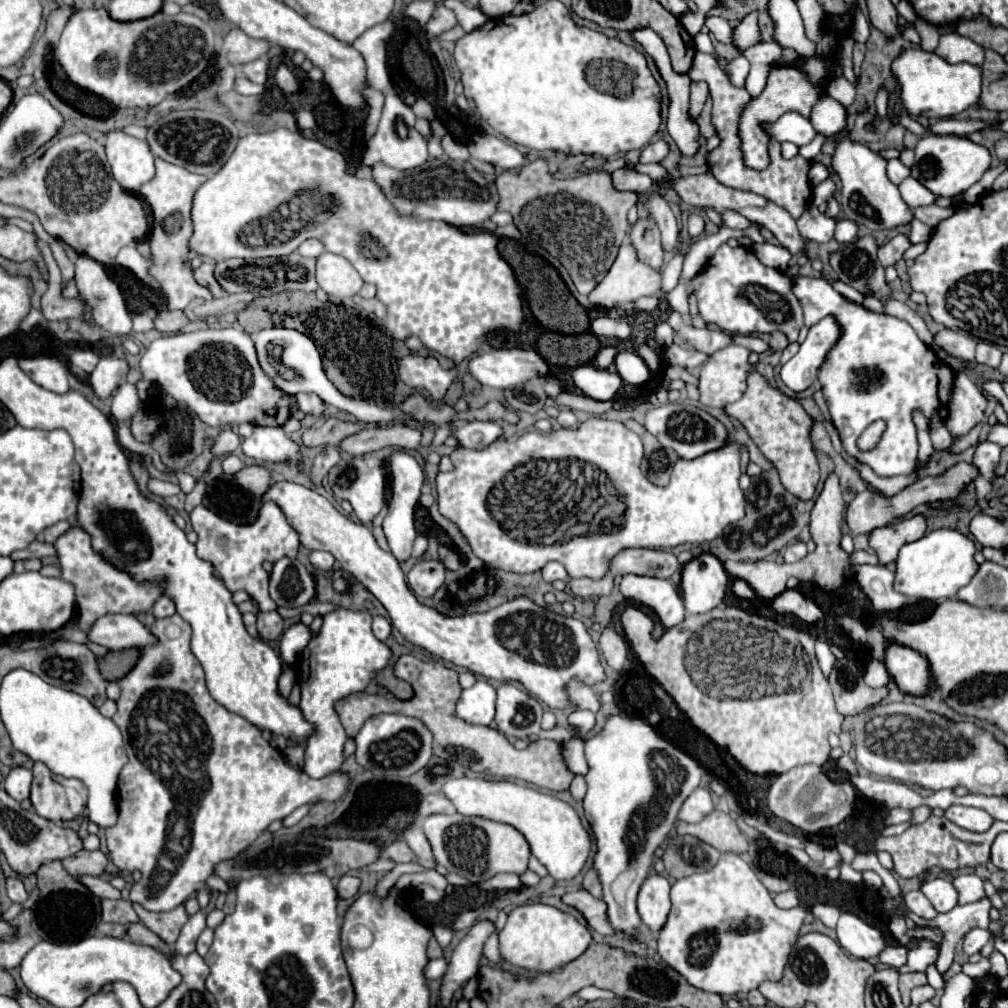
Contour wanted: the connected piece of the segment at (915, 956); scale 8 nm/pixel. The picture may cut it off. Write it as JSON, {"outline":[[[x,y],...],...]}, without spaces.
{"outline":[[[922,926],[922,932],[916,928],[908,928],[908,942],[898,942],[906,948],[906,964],[902,964],[900,972],[926,972],[928,966],[936,966],[940,948],[944,946],[944,936],[938,926]]]}

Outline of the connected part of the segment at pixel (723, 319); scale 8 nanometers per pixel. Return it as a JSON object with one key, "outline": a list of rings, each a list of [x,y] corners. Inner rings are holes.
{"outline":[[[722,244],[704,270],[690,280],[690,292],[696,292],[698,296],[698,312],[704,322],[716,324],[728,334],[762,334],[780,330],[793,343],[804,326],[802,308],[792,294],[788,276],[776,268],[760,264],[750,248],[730,248],[728,244]]]}

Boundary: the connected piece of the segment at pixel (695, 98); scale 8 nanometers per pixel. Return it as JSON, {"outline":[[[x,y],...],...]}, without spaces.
{"outline":[[[692,81],[690,85],[690,118],[692,120],[698,118],[706,98],[708,98],[708,84],[704,81]]]}

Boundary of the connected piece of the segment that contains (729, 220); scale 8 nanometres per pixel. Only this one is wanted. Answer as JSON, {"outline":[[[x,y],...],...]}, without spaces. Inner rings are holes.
{"outline":[[[724,212],[722,218],[724,218],[726,228],[734,228],[734,230],[746,230],[746,228],[750,228],[750,226],[760,226],[760,224],[756,224],[756,222],[752,222],[752,220],[746,220],[746,218],[744,218],[742,214],[738,214],[738,212]]]}

